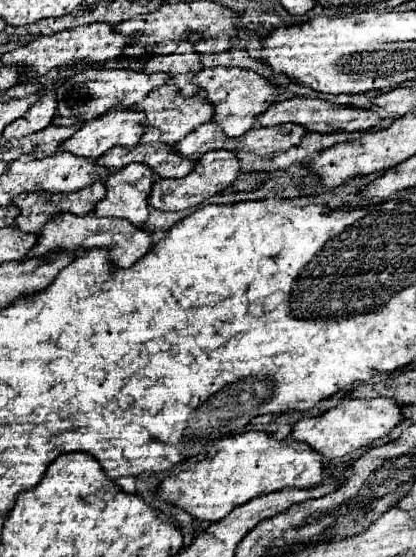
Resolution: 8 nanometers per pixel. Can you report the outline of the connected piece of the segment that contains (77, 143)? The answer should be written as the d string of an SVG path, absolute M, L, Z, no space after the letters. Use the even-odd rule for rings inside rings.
M120 106L94 122L86 122L72 138L62 142L58 150L94 160L114 146L136 146L138 138L146 132L142 118L144 114Z

